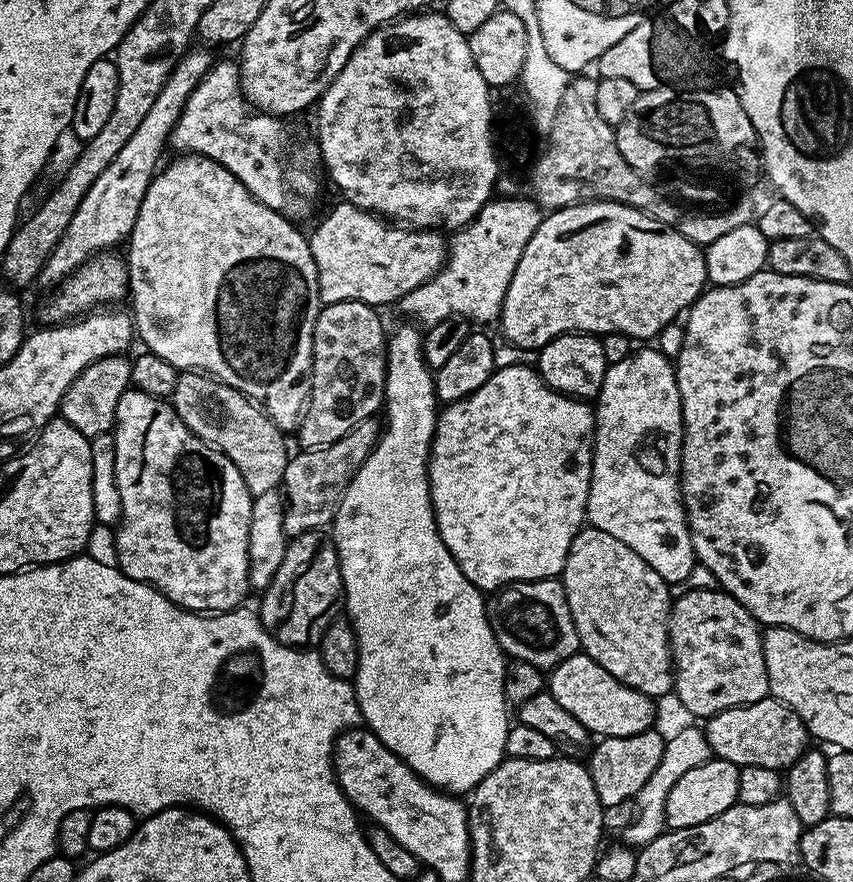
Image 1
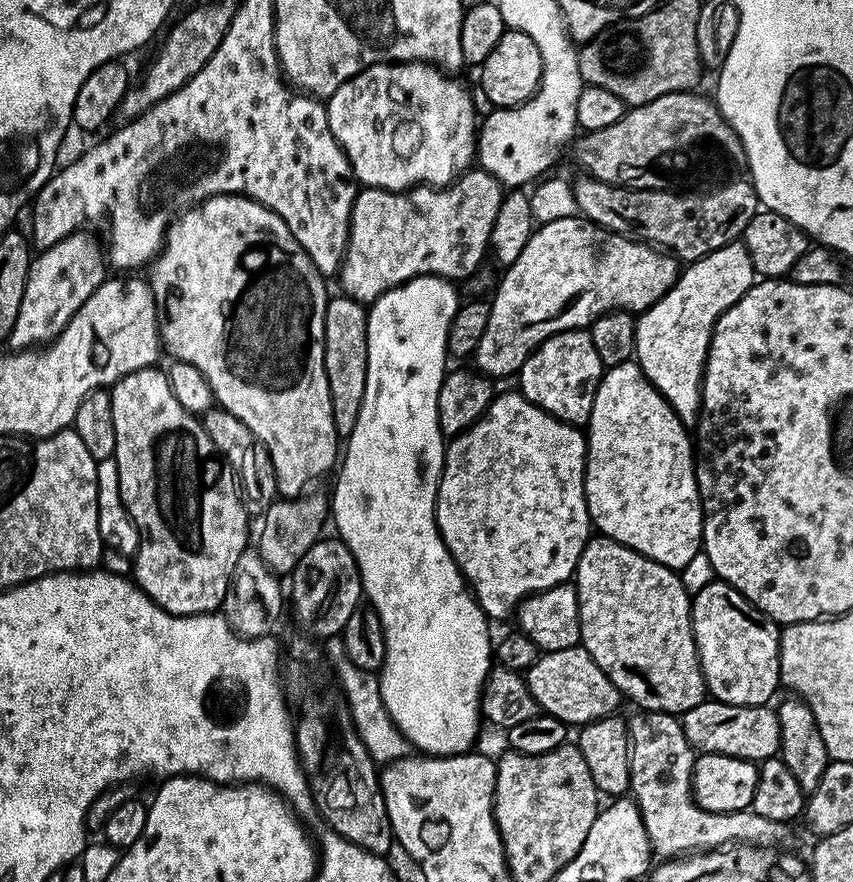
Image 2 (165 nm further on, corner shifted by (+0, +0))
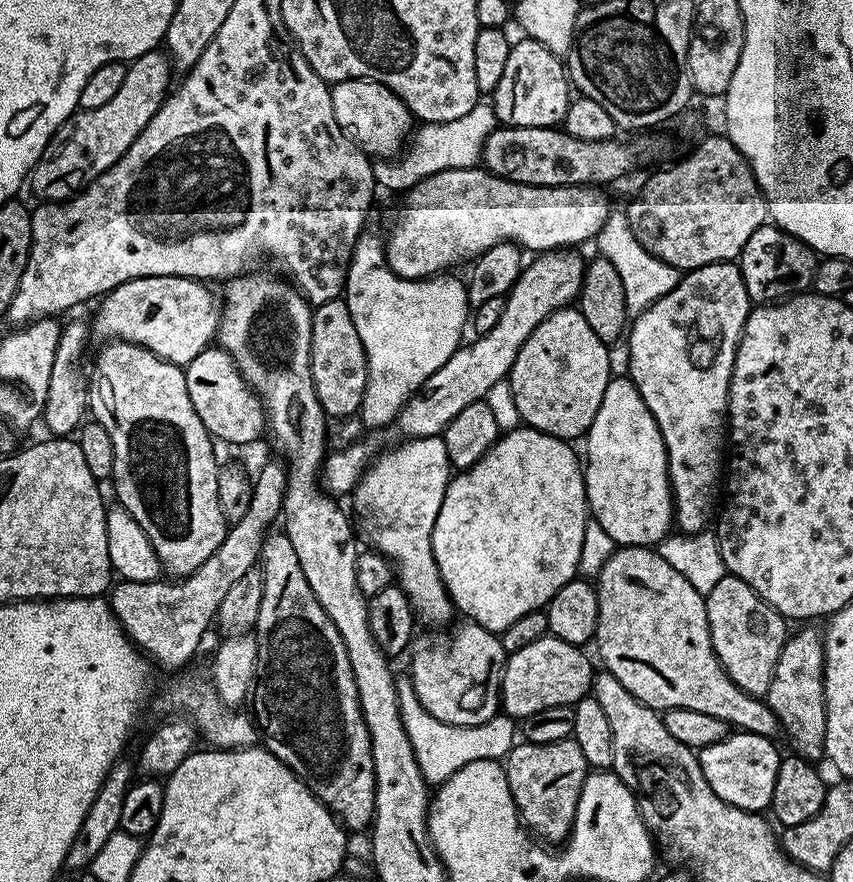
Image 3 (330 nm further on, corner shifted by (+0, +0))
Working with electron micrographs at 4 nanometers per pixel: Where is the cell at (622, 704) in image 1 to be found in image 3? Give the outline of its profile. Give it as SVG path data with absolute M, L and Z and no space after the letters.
M546 635L538 638L538 642L530 642L530 646L522 646L522 650L511 653L504 662L504 676L500 679L500 707L503 715L523 718L530 714L538 714L538 710L547 710L550 706L575 705L592 690L594 671L583 647L562 642L562 638Z

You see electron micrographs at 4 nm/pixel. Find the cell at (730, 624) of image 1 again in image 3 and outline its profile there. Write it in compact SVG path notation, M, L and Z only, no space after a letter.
M725 574L706 595L710 638L726 674L746 694L767 697L780 651L786 639L785 617L773 610L742 578Z

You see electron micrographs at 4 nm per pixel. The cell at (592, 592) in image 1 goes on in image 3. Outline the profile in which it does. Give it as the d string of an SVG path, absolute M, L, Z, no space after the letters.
M617 547L594 583L598 594L598 626L594 644L600 647L606 671L614 674L614 678L618 678L618 682L622 682L636 700L642 701L647 708L657 710L699 710L701 714L710 714L710 718L722 718L733 729L759 736L772 738L775 732L781 731L780 719L769 710L767 703L742 691L720 665L710 638L706 596L699 593L678 570L674 570L655 547Z

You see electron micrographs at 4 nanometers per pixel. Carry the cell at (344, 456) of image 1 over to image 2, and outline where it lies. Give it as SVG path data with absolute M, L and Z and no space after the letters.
M305 491L295 498L277 498L264 511L260 524L260 537L255 537L254 544L260 553L262 562L277 576L287 577L298 566L302 554L310 550L321 539L324 523L330 520L330 500L320 492Z

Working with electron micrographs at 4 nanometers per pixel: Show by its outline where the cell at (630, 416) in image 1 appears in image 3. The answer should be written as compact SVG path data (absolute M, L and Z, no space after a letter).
M627 375L608 381L587 440L588 460L586 456L582 467L591 519L597 520L618 546L659 544L674 528L668 455L650 406L642 402L638 386Z

